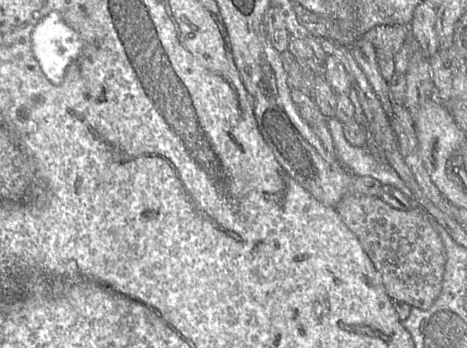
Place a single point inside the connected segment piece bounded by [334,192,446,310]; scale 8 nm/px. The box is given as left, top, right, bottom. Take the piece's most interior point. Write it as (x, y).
(408, 253)

